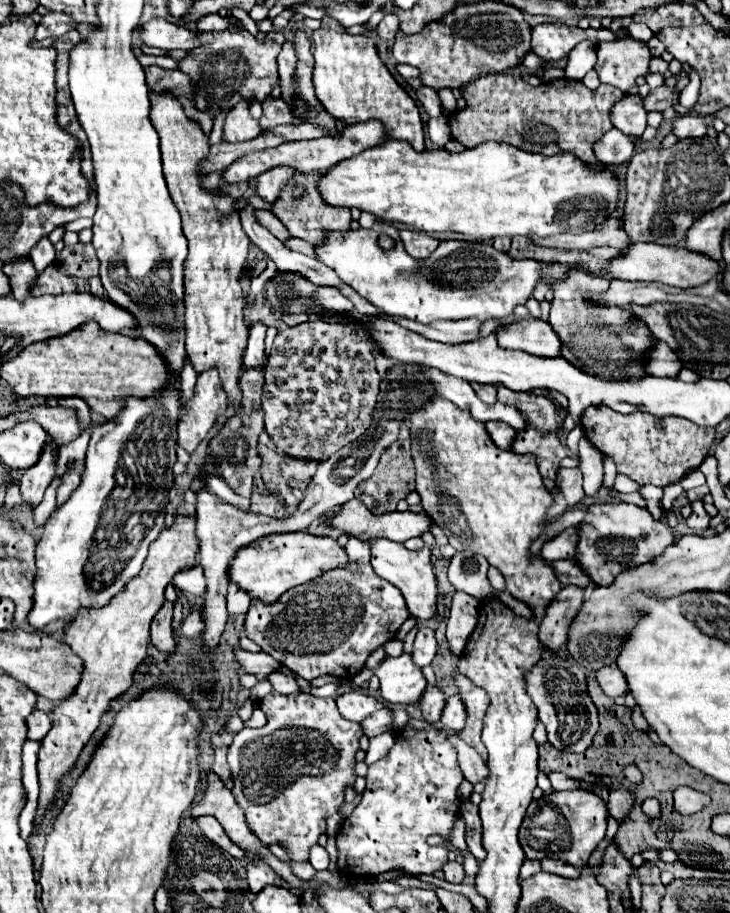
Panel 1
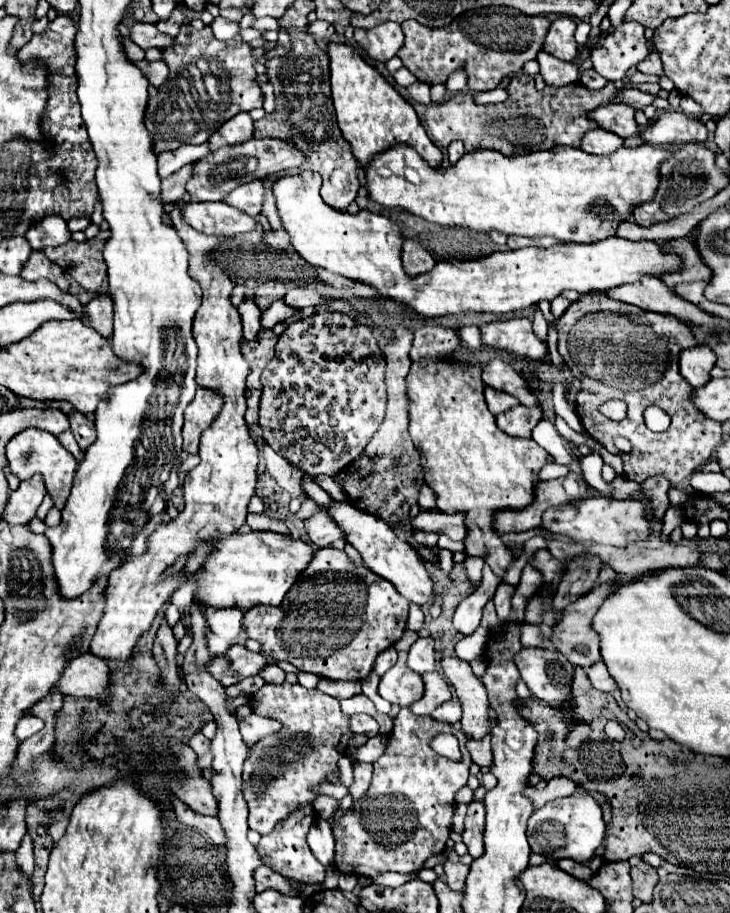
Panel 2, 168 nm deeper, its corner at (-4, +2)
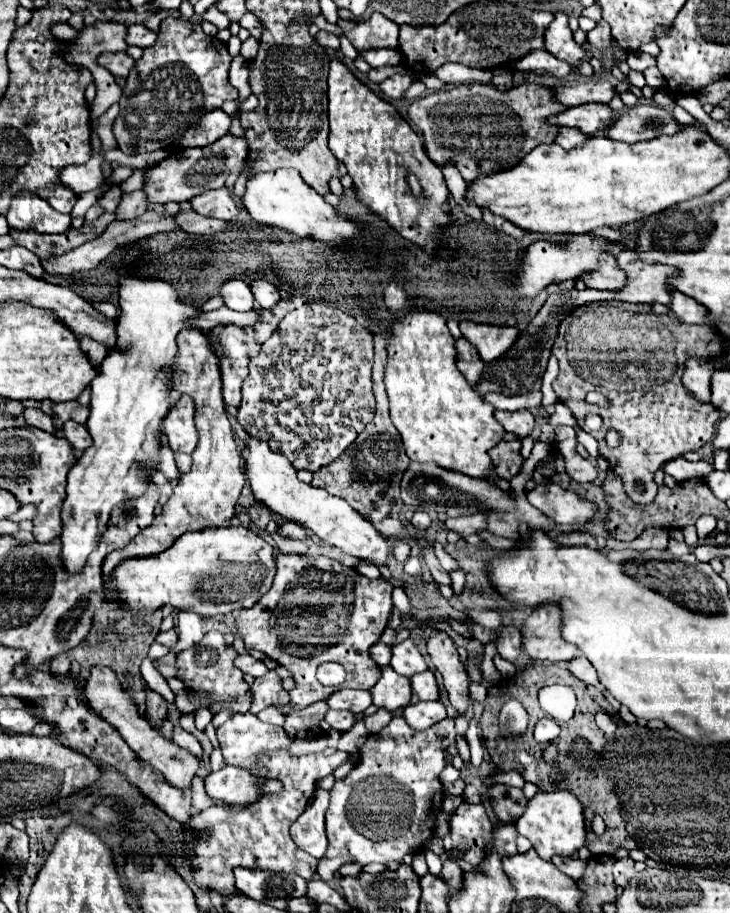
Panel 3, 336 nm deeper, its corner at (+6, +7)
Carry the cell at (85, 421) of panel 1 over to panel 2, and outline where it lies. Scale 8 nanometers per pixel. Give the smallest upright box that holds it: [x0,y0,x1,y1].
[68,410,96,450]

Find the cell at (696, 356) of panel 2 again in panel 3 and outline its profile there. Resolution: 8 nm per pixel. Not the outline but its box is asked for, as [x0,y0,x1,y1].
[682,359,714,403]

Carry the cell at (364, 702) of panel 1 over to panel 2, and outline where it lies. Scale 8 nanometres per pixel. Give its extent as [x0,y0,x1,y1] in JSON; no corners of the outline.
[340,694,378,716]

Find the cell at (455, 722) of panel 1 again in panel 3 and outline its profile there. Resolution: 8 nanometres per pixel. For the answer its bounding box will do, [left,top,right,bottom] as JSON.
[402,701,446,731]

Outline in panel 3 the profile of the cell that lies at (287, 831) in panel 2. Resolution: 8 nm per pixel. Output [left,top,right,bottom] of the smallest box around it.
[184,713,348,897]

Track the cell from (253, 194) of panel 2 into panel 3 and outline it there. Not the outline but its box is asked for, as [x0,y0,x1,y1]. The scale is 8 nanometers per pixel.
[190,187,238,221]

